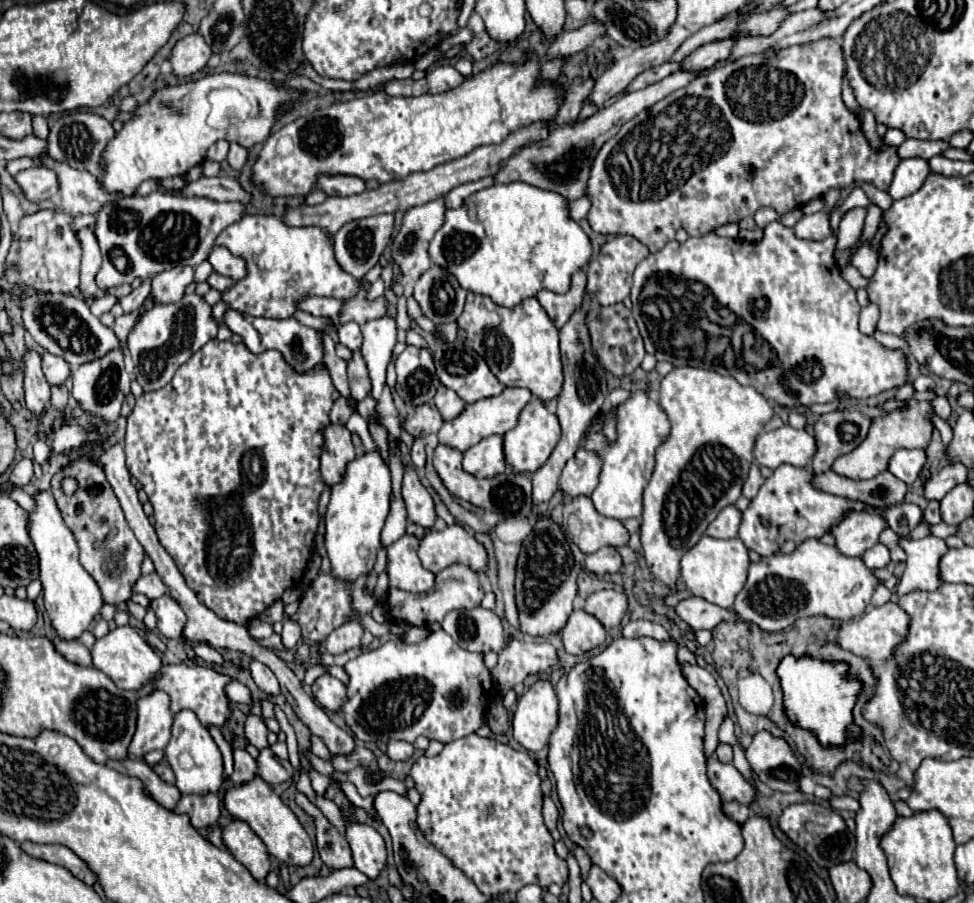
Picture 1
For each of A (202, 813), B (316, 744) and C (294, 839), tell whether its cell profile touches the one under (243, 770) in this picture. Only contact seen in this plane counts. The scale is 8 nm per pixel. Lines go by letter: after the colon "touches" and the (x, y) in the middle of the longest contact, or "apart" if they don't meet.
A: apart
B: apart
C: touches (245, 782)

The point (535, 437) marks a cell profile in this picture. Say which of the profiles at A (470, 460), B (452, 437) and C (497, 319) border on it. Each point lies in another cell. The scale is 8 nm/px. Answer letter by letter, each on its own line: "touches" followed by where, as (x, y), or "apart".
A: touches (503, 451)
B: touches (518, 416)
C: touches (540, 399)

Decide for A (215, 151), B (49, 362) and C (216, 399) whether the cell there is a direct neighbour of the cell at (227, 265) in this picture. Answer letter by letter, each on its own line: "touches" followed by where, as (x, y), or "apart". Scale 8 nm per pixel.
A: apart
B: apart
C: apart

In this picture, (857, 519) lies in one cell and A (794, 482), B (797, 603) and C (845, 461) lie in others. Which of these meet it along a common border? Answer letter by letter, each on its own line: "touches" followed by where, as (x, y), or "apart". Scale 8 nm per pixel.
A: touches (847, 514)
B: touches (846, 554)
C: apart

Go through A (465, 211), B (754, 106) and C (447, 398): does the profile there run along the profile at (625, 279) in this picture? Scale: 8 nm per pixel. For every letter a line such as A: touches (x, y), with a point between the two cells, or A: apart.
A: touches (589, 261)
B: touches (635, 238)
C: apart

